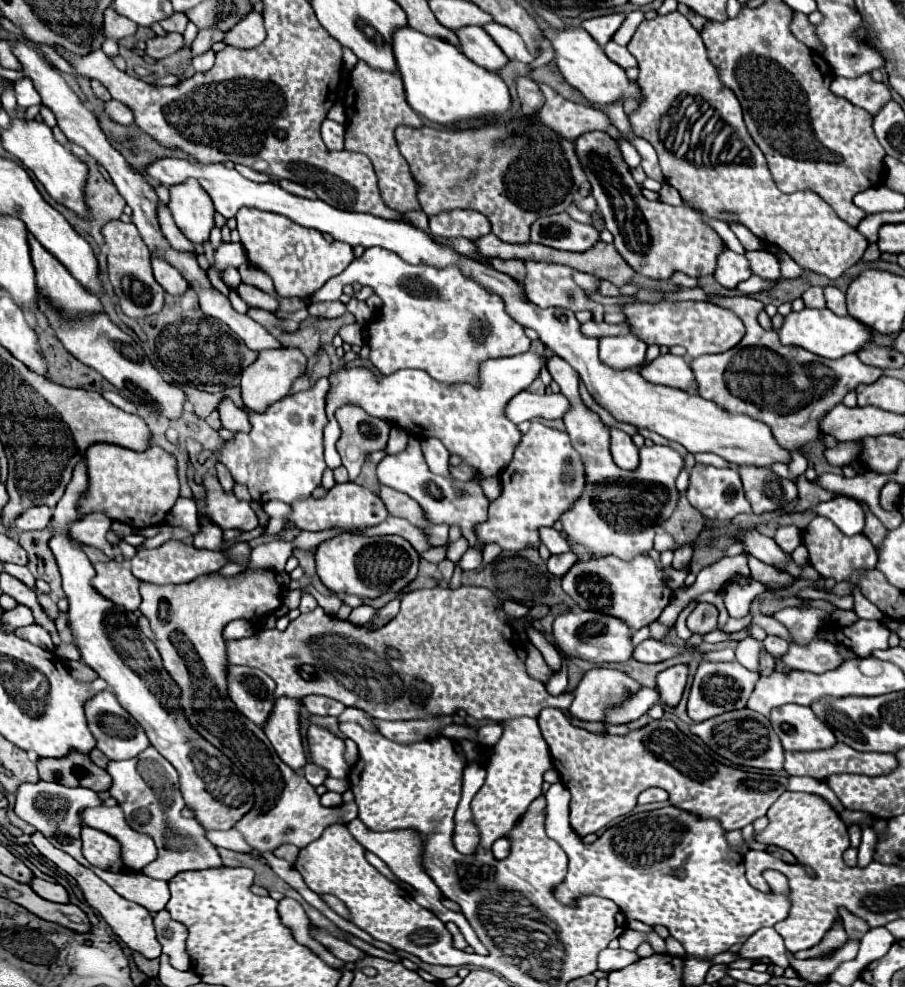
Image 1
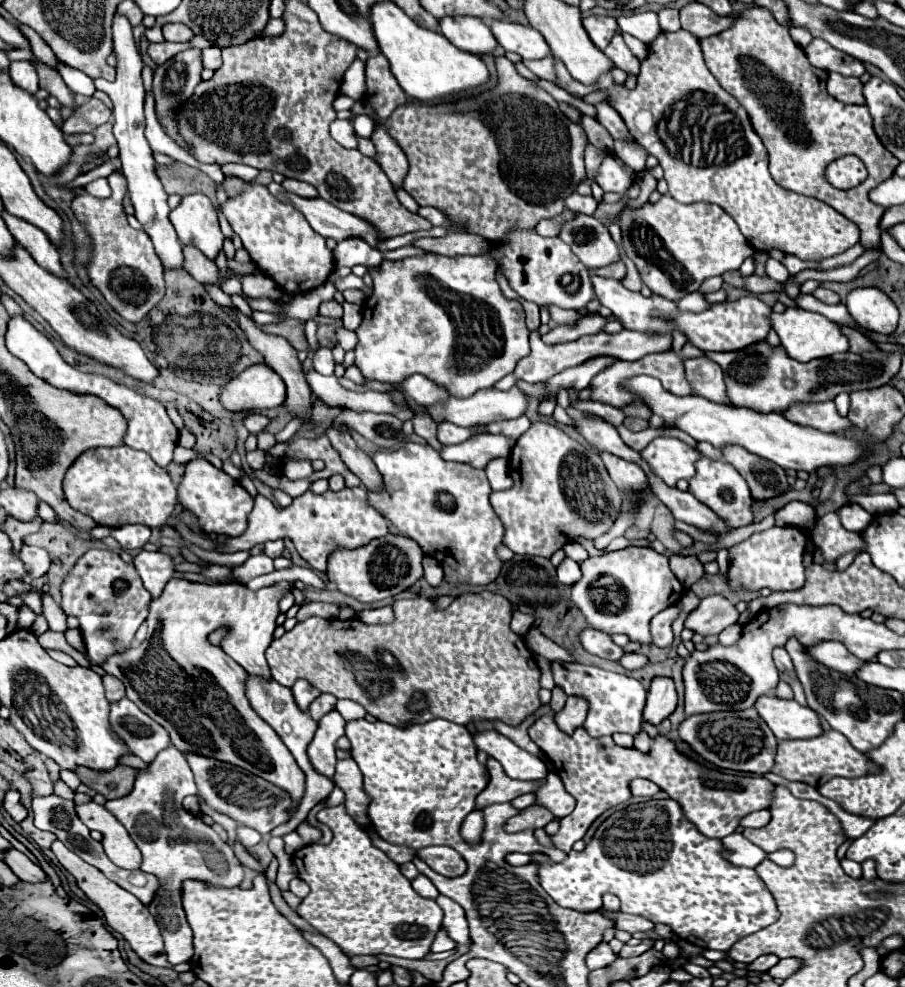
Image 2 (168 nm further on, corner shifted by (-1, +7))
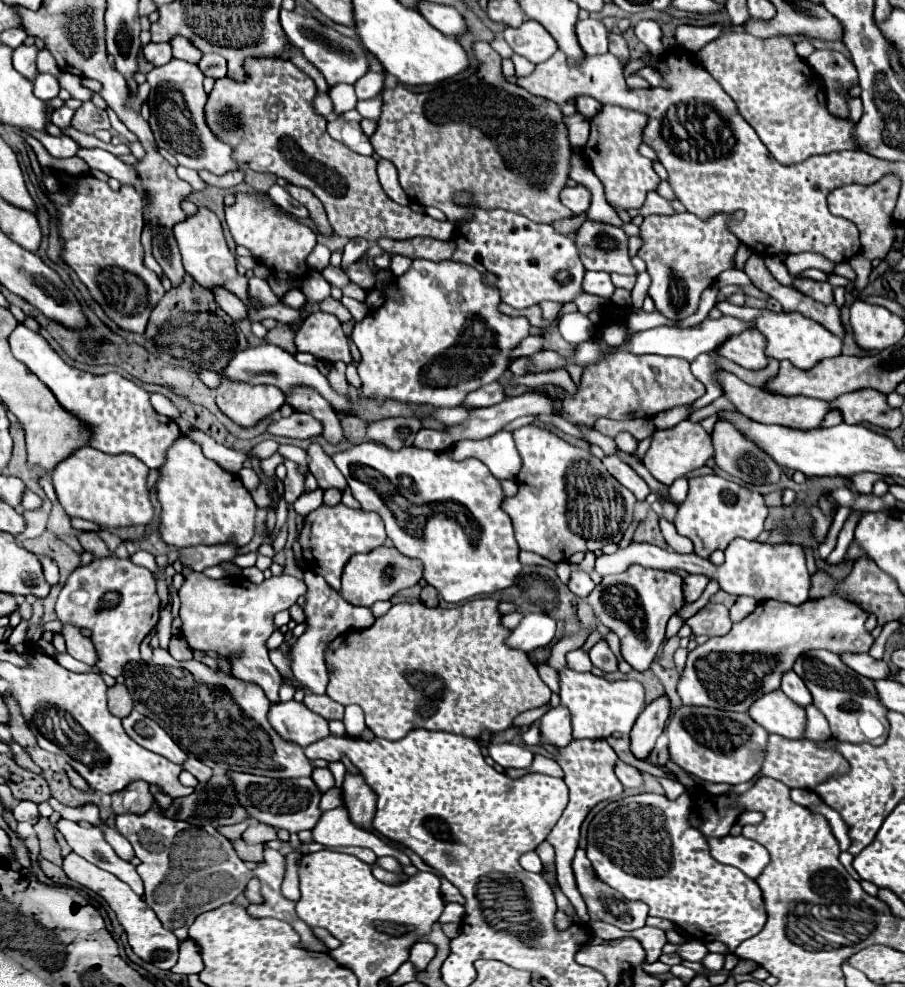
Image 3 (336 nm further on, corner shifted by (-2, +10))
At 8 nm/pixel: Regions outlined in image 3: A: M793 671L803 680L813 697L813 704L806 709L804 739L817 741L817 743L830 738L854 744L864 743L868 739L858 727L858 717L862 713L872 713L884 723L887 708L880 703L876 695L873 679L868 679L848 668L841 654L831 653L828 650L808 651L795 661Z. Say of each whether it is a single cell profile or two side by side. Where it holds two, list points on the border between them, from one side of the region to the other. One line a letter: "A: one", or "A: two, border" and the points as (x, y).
A: two, border (813, 703), (813, 706), (827, 721), (832, 737)

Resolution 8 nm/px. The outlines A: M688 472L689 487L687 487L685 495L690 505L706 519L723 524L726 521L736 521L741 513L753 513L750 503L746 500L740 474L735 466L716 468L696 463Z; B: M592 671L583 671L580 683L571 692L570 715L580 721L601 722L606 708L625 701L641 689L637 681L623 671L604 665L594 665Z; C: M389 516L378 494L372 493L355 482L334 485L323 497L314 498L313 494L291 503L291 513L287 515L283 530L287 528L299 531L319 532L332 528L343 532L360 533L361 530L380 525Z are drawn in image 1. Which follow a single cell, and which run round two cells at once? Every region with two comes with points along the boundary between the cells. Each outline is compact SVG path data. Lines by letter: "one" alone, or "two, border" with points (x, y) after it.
A: one
B: one
C: one

